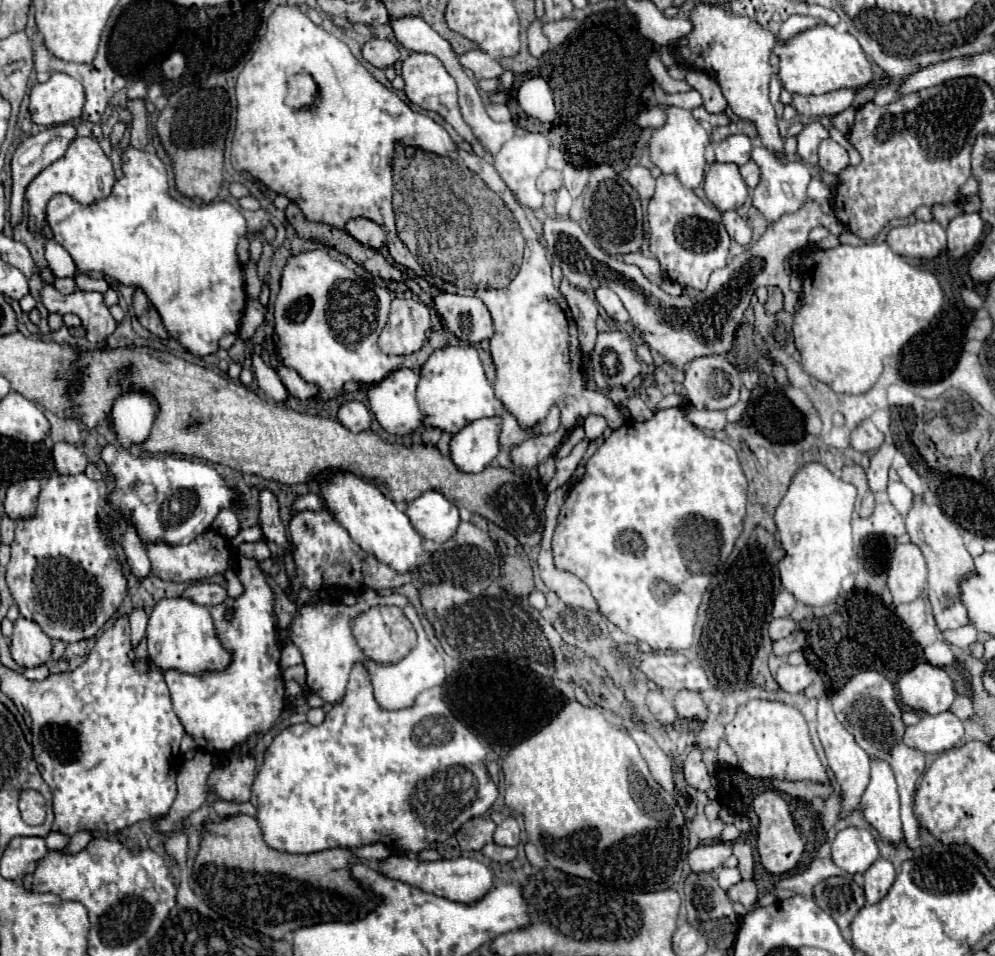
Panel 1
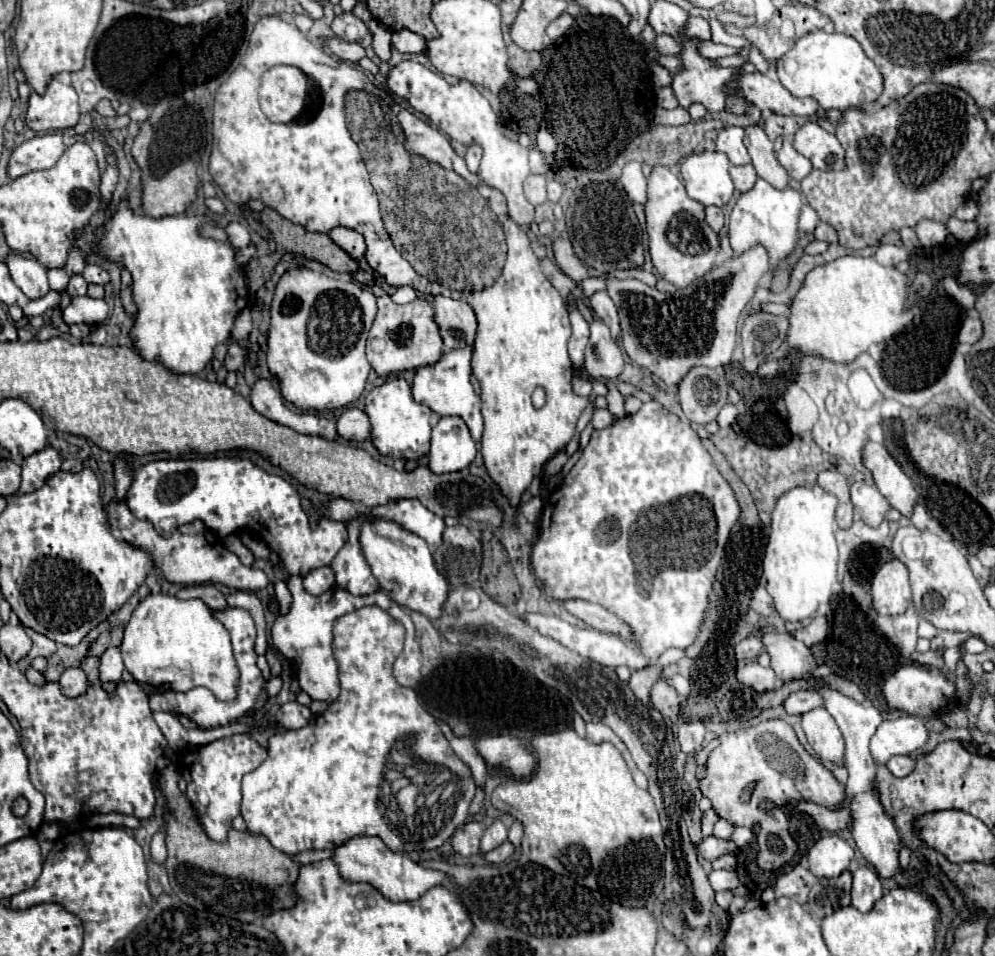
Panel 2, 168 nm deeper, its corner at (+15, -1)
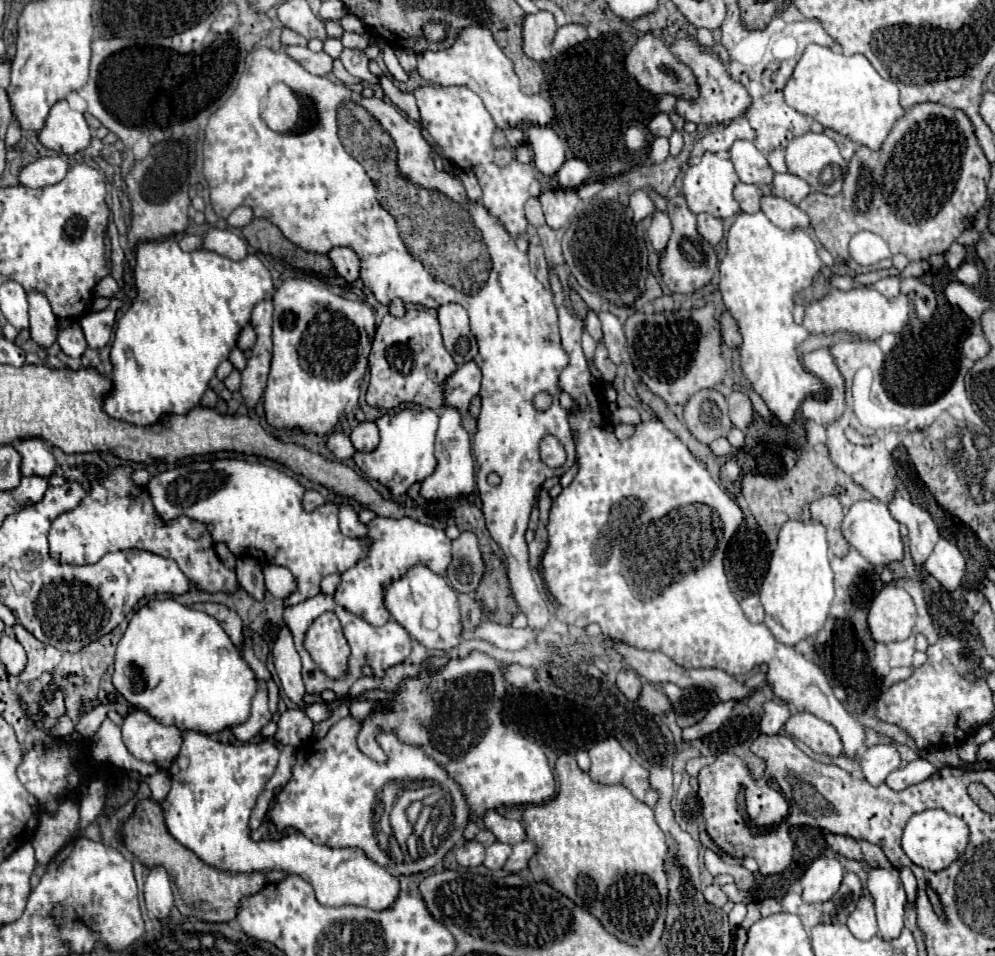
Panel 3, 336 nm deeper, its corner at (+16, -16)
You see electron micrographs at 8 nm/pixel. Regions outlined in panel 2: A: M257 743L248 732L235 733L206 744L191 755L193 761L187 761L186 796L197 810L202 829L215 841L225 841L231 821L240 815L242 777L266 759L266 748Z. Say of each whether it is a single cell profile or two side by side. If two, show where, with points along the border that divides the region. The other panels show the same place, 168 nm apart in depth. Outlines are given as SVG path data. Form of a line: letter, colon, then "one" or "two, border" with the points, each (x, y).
A: one

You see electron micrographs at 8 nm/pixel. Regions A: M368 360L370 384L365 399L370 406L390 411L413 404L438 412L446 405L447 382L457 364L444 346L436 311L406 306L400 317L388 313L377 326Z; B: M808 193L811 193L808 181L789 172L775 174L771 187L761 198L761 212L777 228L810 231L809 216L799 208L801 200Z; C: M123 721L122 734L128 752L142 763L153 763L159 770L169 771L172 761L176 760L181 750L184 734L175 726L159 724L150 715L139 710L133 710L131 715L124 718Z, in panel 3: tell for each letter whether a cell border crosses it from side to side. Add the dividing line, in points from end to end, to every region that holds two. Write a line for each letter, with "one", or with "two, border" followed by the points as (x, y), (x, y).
A: one
B: two, border (766, 193), (782, 197), (798, 205)
C: one

